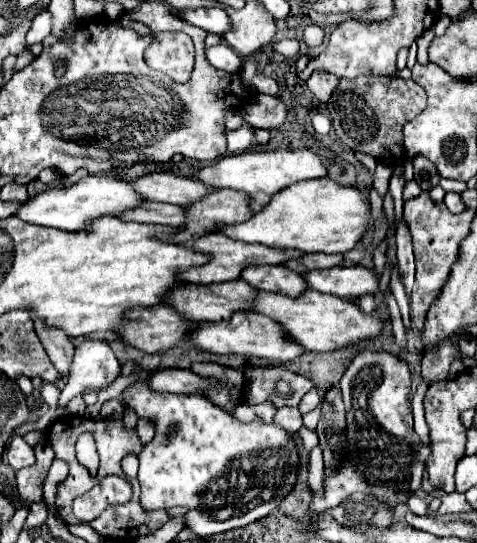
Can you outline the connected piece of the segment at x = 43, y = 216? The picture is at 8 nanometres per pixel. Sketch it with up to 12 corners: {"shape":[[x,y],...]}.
{"shape":[[87,176],[27,200],[17,218],[81,232],[139,208],[129,182]]}

